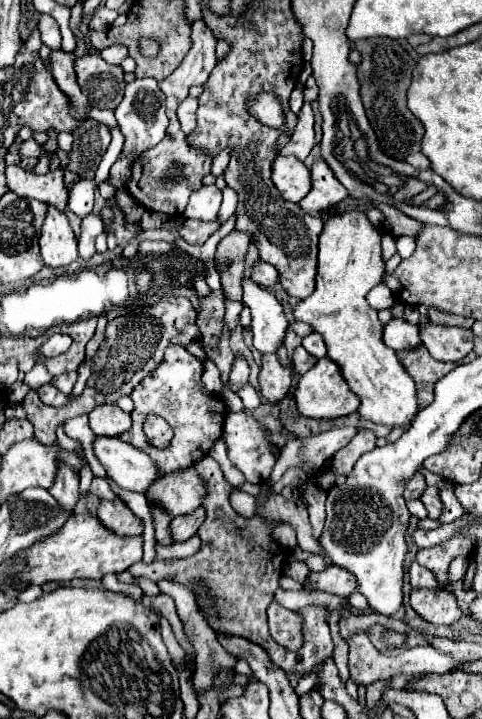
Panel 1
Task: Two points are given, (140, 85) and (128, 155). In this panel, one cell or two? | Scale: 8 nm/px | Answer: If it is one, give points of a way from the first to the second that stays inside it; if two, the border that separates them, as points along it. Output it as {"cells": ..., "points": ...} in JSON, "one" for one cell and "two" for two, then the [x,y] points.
{"cells":"one","points":[[131,92],[120,118],[130,141]]}

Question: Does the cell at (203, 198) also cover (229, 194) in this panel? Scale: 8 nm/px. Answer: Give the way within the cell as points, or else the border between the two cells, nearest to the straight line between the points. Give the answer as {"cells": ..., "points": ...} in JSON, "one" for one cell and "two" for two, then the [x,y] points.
{"cells":"two","points":[[217,219],[218,214],[220,212],[220,208],[222,206],[223,191]]}

